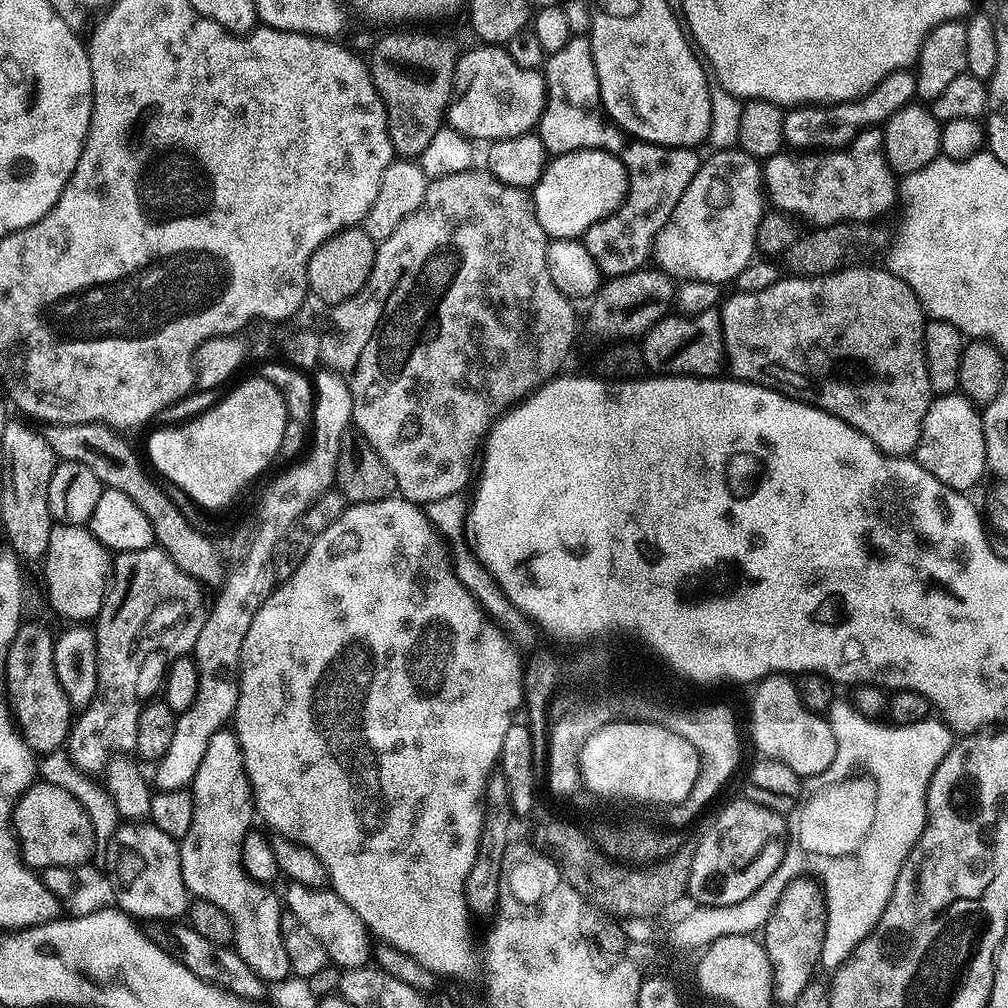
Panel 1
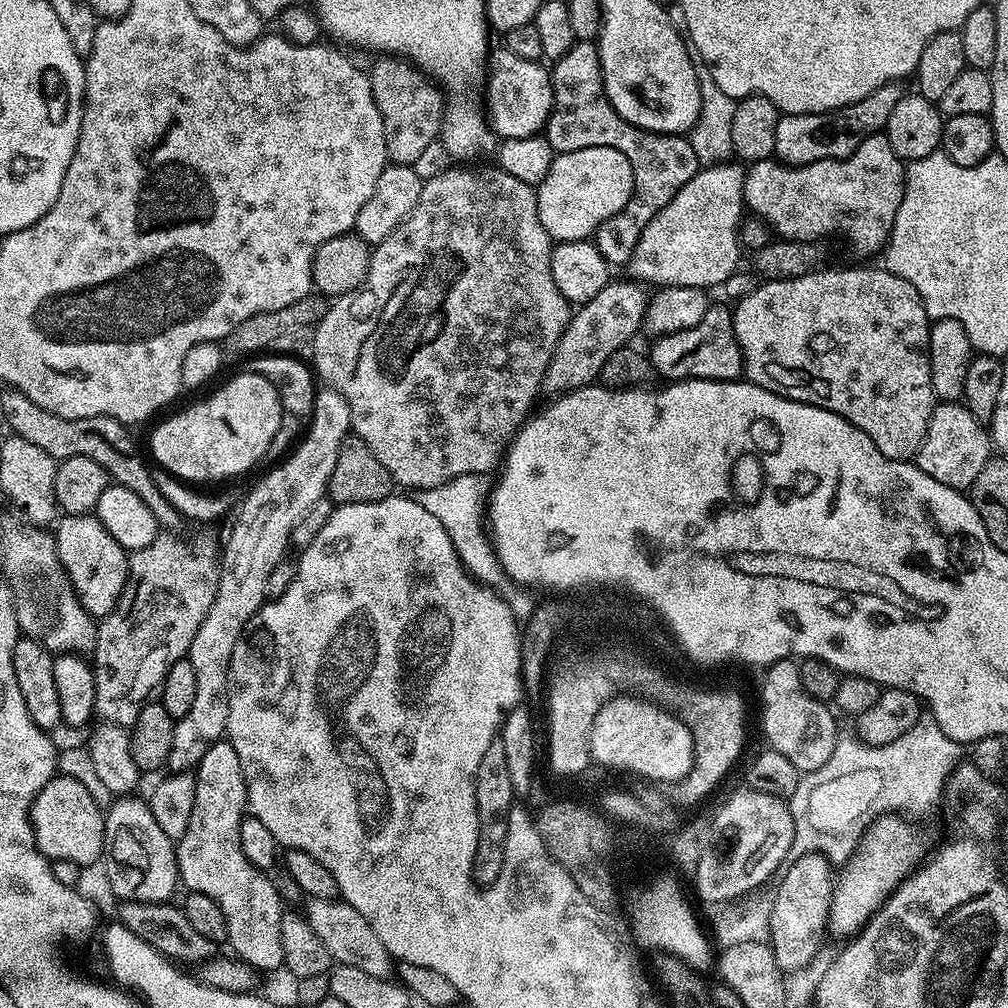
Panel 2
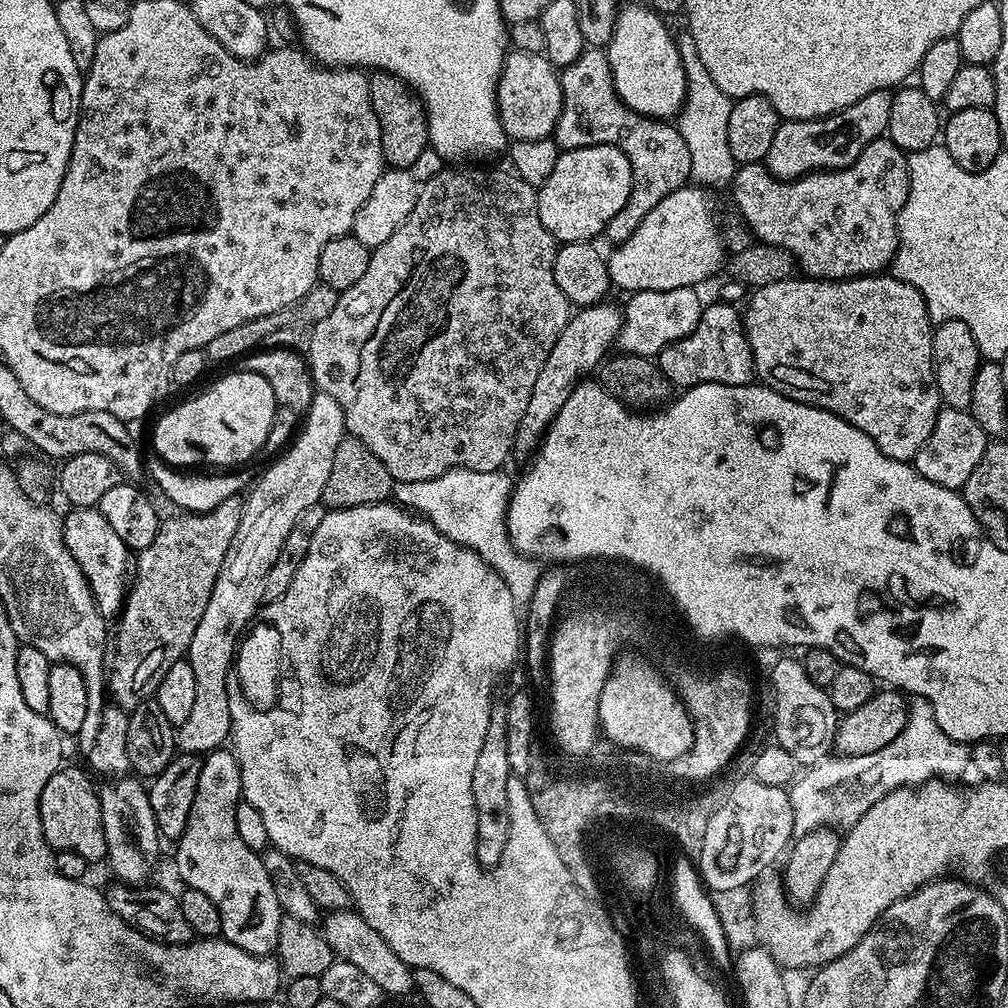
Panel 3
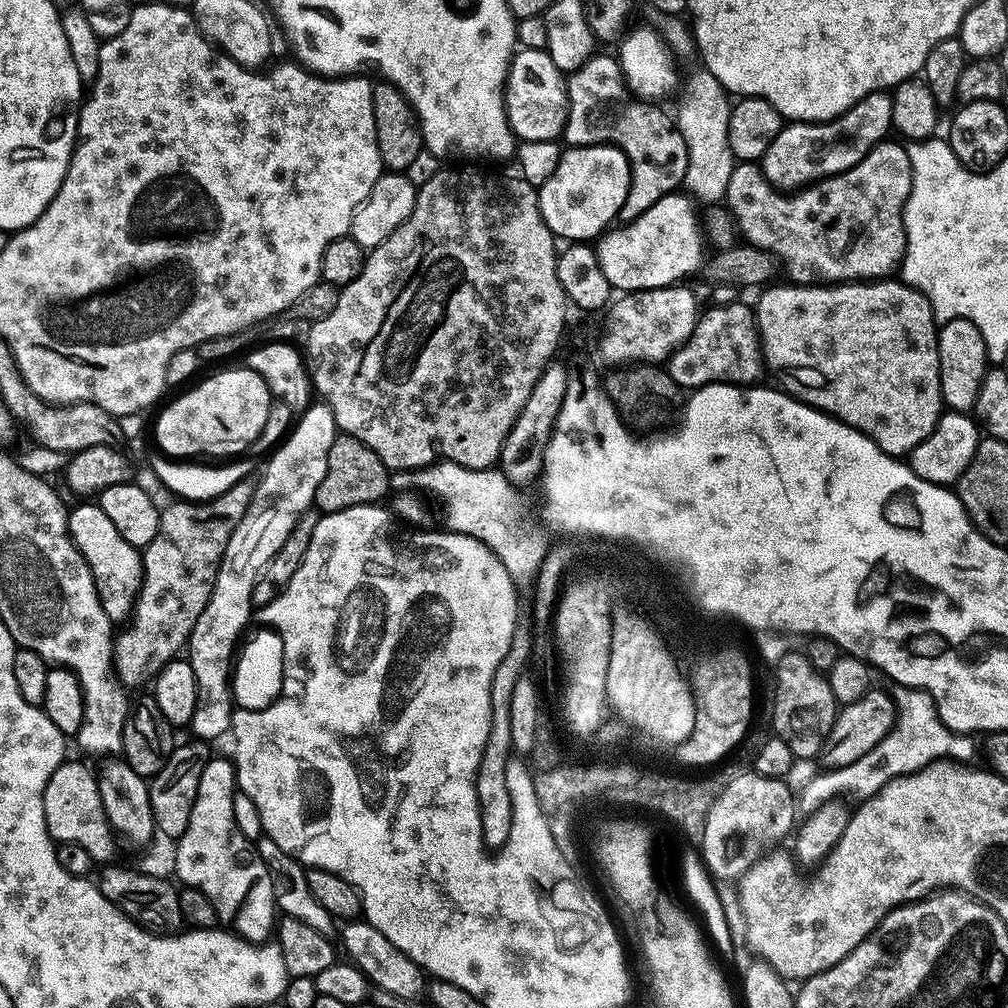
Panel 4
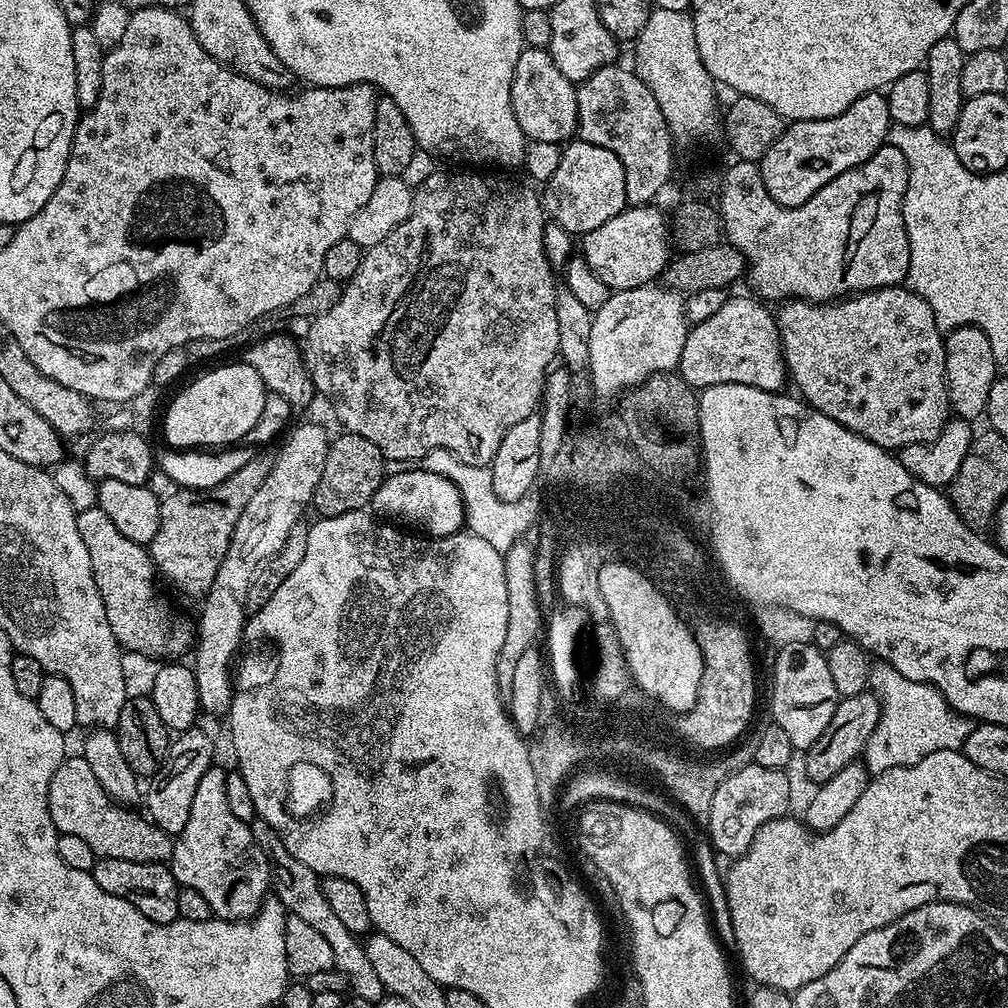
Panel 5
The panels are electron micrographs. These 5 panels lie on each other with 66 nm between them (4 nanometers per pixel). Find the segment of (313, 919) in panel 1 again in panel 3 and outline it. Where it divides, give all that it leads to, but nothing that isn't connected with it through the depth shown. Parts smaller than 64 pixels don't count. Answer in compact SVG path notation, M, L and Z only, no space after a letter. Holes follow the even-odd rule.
M345 910L327 913L322 920L322 931L333 953L339 959L358 966L367 977L375 981L384 994L404 996L407 992L413 991L413 969L409 968L406 962L402 962L402 958L398 958L398 954L394 954L394 950L390 950L386 938L382 938L382 934L378 934L378 930L374 930L374 926L367 924L360 917L359 912Z

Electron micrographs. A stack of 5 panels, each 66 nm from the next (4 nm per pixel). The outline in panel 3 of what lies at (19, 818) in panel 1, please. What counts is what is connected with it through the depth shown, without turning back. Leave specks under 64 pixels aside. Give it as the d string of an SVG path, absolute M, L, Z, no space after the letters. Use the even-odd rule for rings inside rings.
M62 766L52 775L50 782L46 782L40 795L44 840L53 850L74 850L89 862L103 861L108 855L108 847L102 826L100 794L97 785L92 785L93 777L80 768Z

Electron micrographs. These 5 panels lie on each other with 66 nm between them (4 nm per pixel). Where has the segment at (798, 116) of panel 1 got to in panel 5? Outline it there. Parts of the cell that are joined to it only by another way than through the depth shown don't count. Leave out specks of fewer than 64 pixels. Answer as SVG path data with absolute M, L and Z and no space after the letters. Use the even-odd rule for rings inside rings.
M883 91L860 96L842 114L821 120L797 120L785 127L784 133L758 161L760 177L774 202L783 208L802 206L826 182L838 178L846 170L866 162L884 147L890 125L888 97Z

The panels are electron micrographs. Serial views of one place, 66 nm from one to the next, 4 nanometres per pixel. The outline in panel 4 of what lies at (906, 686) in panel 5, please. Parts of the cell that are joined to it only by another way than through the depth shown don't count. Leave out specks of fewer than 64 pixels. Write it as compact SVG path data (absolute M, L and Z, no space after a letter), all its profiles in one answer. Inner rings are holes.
M896 686L891 689L890 695L896 701L896 725L886 734L886 738L882 738L882 742L878 742L878 746L874 746L874 750L870 750L870 754L858 758L858 762L845 768L821 771L821 776L812 784L813 801L823 801L826 794L844 794L840 792L854 792L859 798L867 798L894 777L917 772L936 760L947 758L968 762L975 752L977 755L978 744L972 741L975 739L971 735L952 732L940 721L930 693L922 688Z

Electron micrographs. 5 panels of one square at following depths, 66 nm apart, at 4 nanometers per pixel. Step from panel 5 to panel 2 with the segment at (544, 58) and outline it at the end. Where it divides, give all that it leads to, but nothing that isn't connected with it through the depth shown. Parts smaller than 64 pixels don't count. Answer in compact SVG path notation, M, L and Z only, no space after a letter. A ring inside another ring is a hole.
M500 46L491 53L486 64L486 85L488 84L488 104L486 100L486 119L497 137L526 138L537 135L547 125L548 115L552 113L552 78L549 69L543 63L526 58L518 58L518 54L510 54Z

